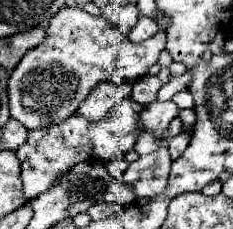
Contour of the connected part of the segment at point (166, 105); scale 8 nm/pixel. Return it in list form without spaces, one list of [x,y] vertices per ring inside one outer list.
[[[155,101],[155,103],[147,105],[143,111],[139,111],[137,123],[143,131],[153,133],[159,141],[163,141],[169,131],[169,123],[177,115],[179,115],[179,109],[173,101],[163,101],[163,103]]]

